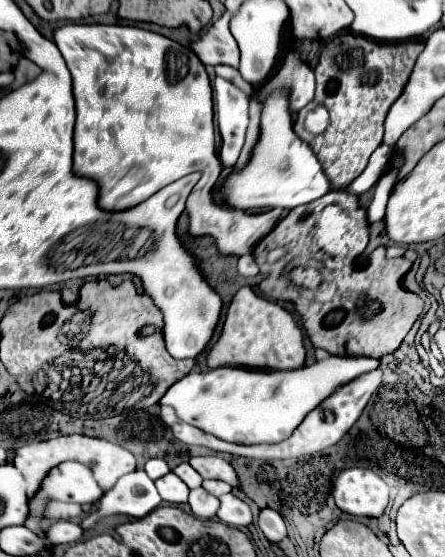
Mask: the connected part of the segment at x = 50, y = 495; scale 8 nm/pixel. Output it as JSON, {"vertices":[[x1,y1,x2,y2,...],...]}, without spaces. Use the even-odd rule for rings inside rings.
{"vertices":[[65,462,51,470,49,478,43,480,41,490,31,500,29,518,25,522,27,528,33,528,33,532,41,532,39,522,43,508,47,500,61,500,61,502,77,502,77,504,93,504,103,496,103,490,93,478,93,472,89,466,81,462]]}

